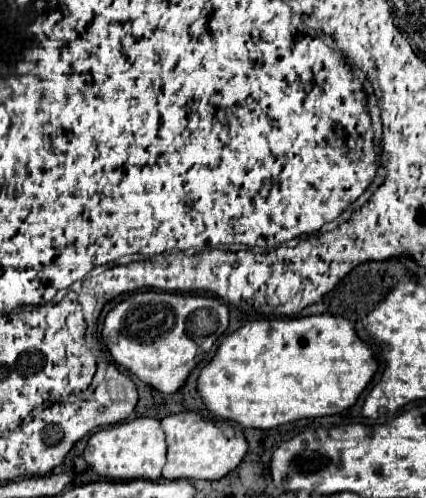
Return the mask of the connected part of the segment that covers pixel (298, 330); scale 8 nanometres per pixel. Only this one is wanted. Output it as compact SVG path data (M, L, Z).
M310 315L296 319L260 319L220 339L216 355L198 375L196 389L210 413L242 427L272 429L306 417L334 415L352 407L370 383L376 367L372 351L356 337L354 325L342 317Z

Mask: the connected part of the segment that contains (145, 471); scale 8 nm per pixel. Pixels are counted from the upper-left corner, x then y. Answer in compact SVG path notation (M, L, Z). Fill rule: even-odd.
M140 417L128 423L112 425L96 431L88 439L82 457L100 477L108 477L114 481L130 481L130 479L158 481L162 467L166 463L164 431L160 427L160 421L152 417Z

